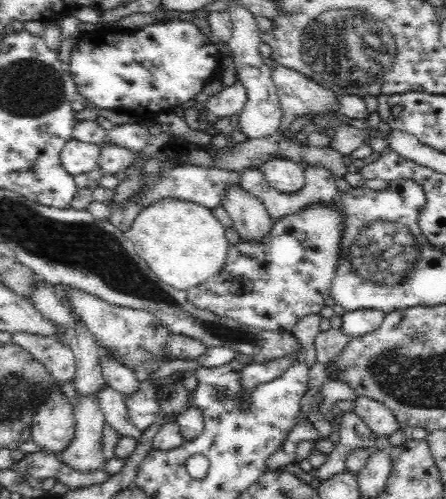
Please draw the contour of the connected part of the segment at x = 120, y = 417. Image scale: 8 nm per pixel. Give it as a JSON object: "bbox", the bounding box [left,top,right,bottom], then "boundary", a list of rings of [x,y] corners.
{"bbox":[95,382,141,442],"boundary":[[[105,382],[105,384],[97,390],[95,397],[97,397],[99,409],[103,412],[106,422],[117,430],[121,437],[132,436],[139,442],[141,431],[133,427],[133,423],[129,421],[124,394],[117,392],[108,382]]]}

